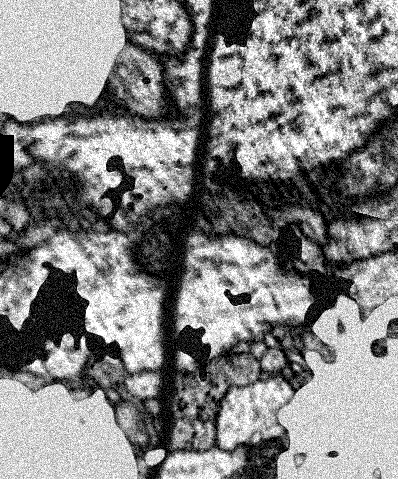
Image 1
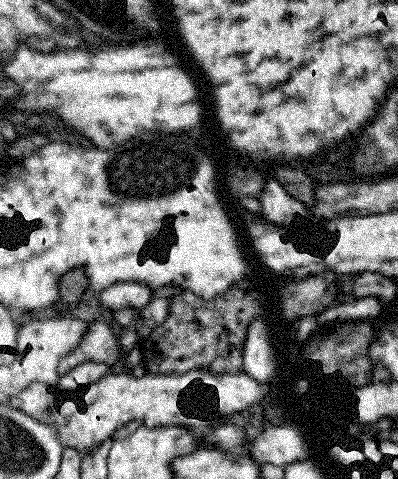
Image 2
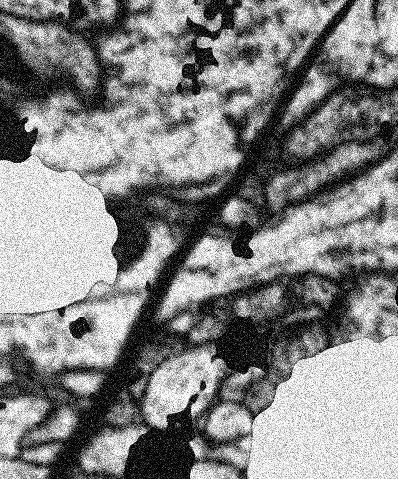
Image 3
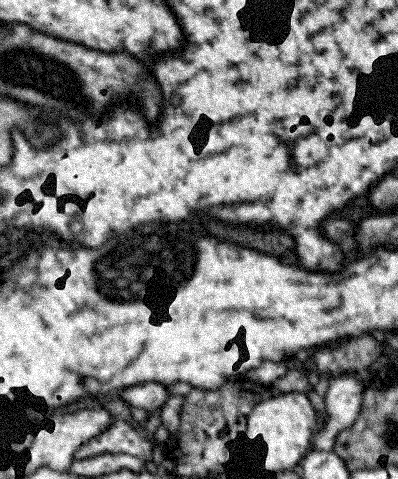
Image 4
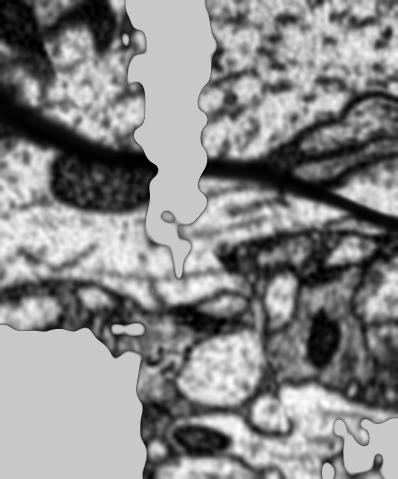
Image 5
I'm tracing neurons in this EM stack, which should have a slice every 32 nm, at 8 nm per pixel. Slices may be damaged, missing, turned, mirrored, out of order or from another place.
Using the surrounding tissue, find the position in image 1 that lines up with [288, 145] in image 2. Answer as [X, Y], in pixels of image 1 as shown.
[267, 174]

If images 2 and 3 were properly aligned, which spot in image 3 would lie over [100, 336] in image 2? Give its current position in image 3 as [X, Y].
[64, 418]

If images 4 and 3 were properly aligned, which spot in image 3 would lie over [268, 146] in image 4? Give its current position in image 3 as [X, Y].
[214, 123]

